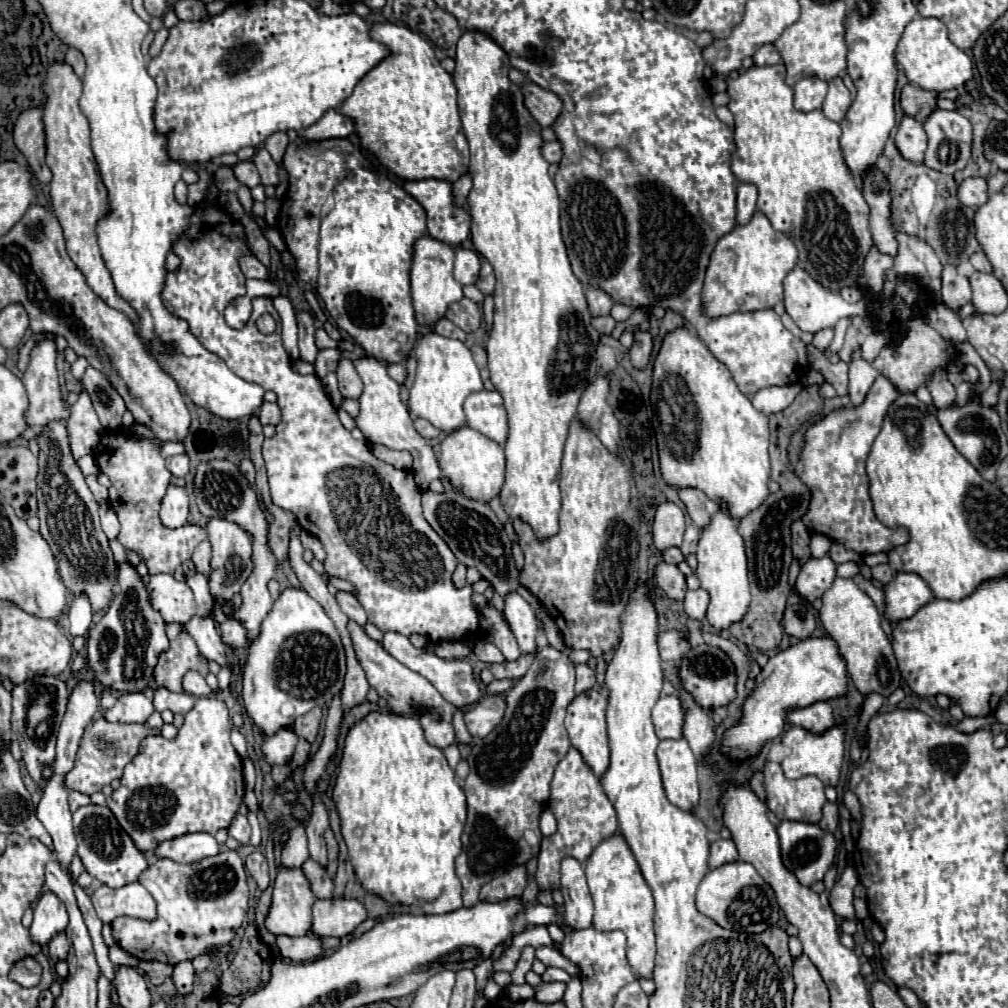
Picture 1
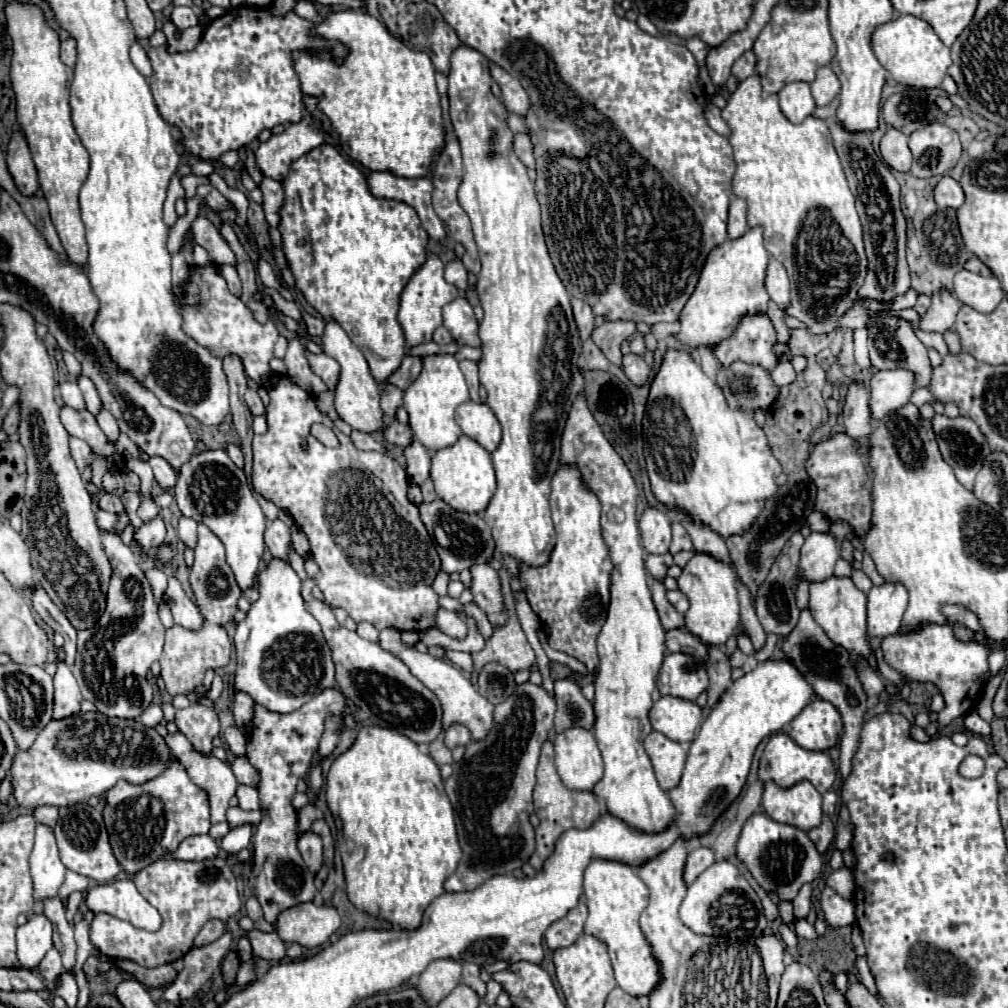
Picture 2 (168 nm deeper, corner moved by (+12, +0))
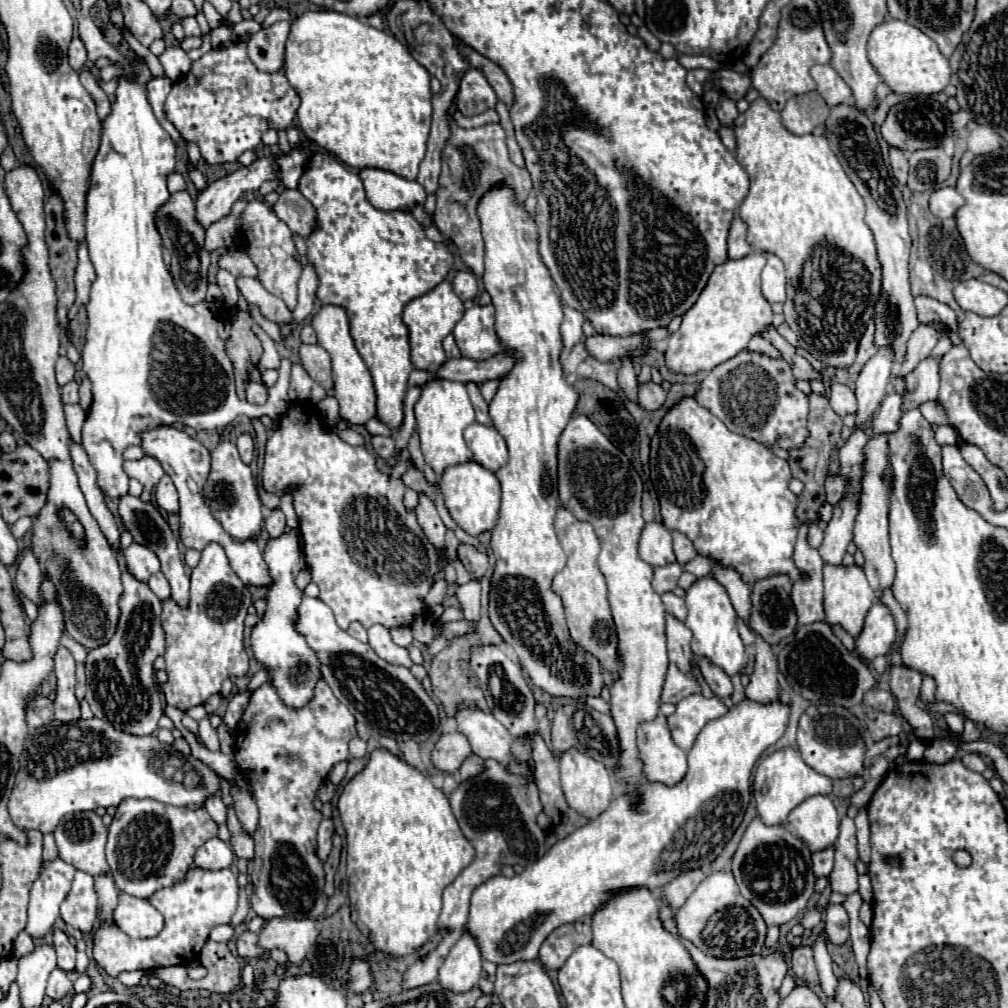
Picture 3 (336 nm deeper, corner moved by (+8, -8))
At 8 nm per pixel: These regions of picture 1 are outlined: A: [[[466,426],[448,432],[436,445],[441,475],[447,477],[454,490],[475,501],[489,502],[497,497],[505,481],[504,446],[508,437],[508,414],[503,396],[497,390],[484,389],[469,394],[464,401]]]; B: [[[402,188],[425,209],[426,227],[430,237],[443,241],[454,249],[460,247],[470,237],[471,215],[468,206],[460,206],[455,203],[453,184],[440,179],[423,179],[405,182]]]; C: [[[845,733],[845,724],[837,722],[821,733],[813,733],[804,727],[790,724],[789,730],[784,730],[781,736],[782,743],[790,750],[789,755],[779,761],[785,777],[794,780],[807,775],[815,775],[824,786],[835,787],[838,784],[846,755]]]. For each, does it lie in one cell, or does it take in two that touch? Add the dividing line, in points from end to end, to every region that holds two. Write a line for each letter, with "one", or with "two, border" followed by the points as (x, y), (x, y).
A: two, border (467, 425), (482, 432), (503, 446)
B: one
C: one

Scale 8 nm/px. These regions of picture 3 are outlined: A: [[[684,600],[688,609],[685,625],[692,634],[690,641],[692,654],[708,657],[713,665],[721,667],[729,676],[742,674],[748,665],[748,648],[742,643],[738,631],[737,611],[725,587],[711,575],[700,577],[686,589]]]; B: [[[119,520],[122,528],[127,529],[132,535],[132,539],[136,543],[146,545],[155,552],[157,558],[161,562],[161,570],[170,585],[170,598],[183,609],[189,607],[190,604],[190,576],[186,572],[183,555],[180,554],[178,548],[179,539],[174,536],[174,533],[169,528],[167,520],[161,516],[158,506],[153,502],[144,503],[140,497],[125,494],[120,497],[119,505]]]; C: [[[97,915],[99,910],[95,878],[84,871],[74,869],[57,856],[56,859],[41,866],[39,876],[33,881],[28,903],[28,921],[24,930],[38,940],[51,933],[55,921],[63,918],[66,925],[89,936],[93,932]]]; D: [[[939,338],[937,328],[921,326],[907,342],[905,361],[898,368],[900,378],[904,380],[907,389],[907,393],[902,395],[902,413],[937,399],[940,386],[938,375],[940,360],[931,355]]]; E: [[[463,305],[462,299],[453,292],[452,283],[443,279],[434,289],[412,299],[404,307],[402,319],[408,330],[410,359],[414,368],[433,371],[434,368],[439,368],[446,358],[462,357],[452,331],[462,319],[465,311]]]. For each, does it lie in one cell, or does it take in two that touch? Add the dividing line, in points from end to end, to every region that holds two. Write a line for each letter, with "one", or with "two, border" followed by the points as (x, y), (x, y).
A: one
B: one
C: two, border (76, 870), (70, 888), (59, 905), (60, 917)
D: two, border (930, 356), (923, 358), (901, 377)
E: two, border (451, 334), (441, 342), (446, 357)

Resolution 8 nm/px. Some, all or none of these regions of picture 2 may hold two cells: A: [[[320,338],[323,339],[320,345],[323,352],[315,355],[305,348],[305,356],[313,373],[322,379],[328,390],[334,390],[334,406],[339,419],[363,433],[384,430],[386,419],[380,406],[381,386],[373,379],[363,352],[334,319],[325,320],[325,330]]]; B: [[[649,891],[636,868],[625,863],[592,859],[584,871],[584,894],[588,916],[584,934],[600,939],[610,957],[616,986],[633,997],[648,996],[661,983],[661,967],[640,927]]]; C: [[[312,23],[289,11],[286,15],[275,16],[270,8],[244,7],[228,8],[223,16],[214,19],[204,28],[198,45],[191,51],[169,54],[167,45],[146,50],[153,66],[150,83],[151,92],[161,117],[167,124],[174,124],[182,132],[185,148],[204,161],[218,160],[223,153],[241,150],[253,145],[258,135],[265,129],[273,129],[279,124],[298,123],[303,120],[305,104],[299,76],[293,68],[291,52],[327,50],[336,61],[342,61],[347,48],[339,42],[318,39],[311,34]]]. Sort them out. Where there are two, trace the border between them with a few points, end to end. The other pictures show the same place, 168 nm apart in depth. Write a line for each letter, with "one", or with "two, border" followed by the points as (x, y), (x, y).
A: two, border (322, 353), (328, 354), (338, 365), (339, 372), (334, 389)
B: one
C: one

